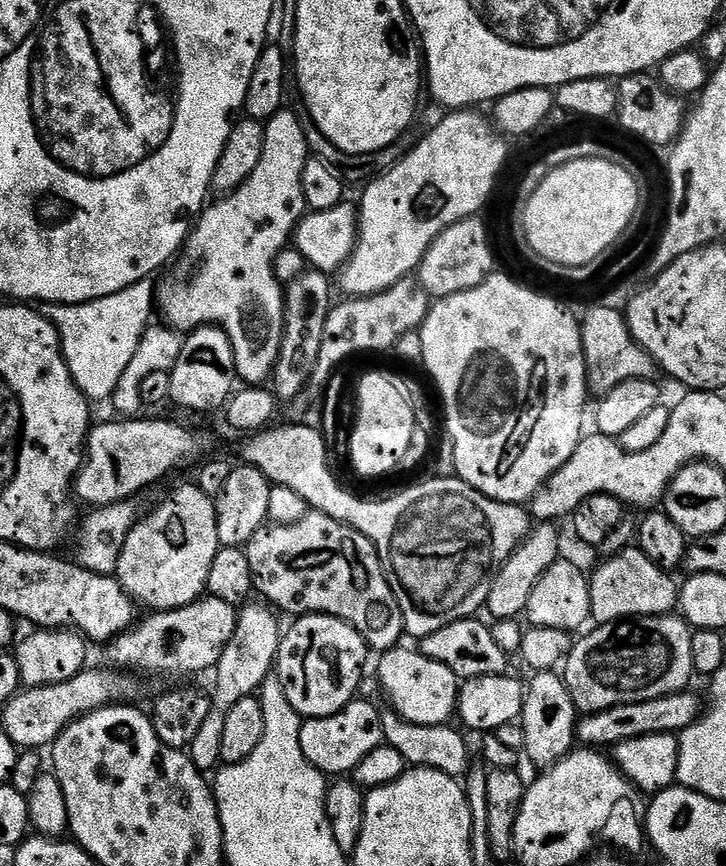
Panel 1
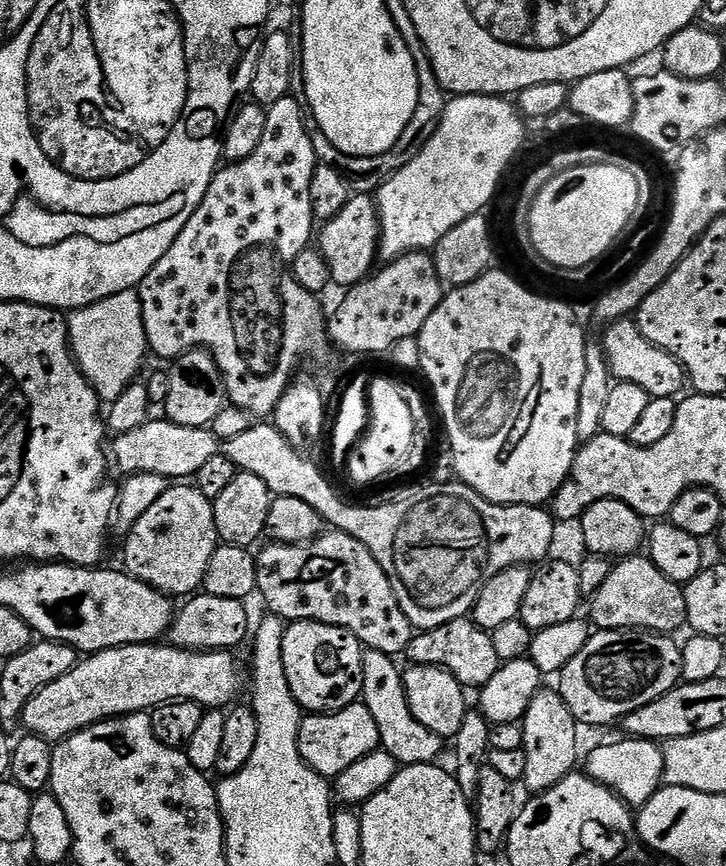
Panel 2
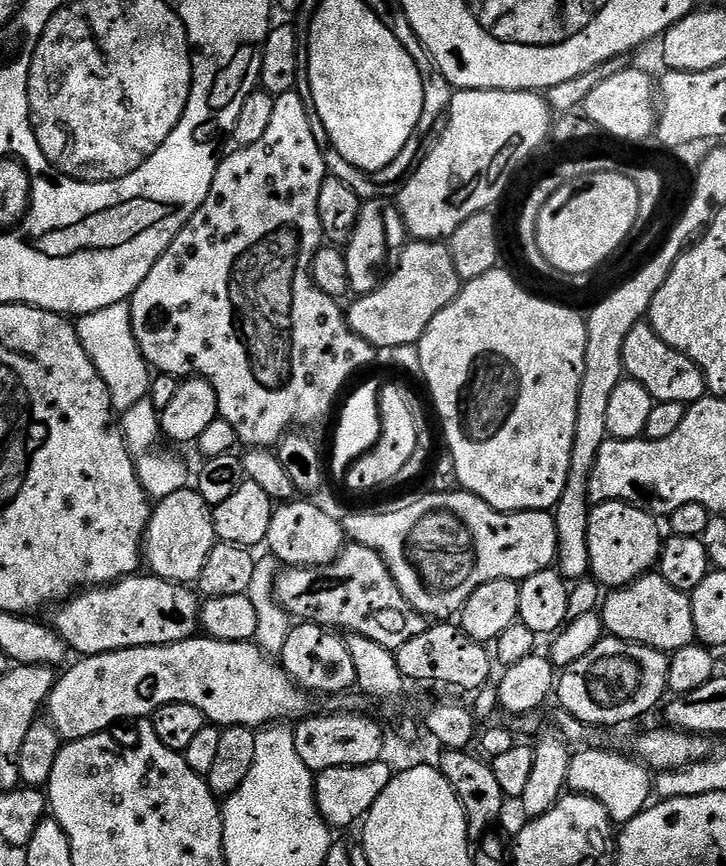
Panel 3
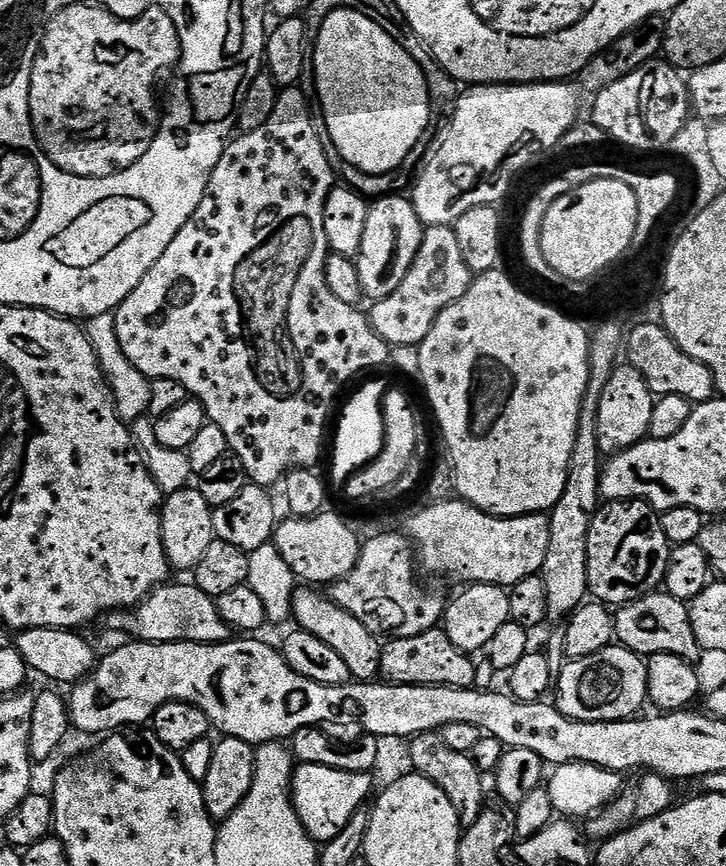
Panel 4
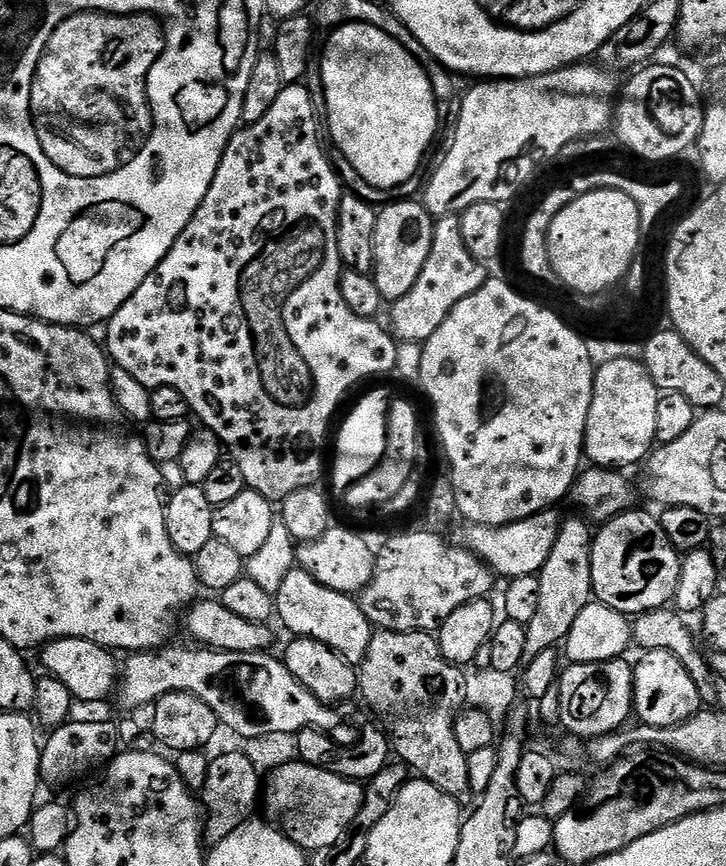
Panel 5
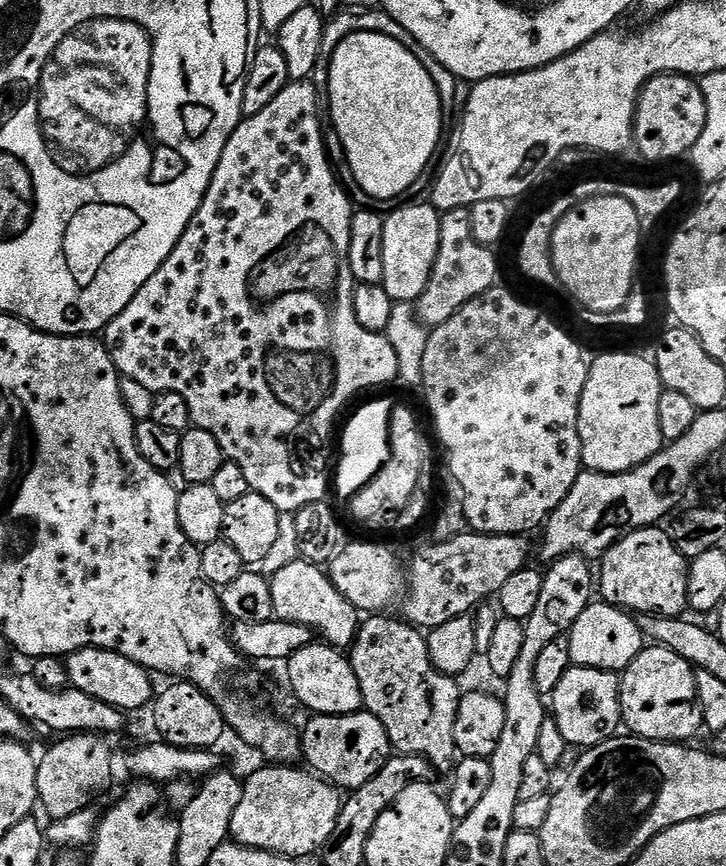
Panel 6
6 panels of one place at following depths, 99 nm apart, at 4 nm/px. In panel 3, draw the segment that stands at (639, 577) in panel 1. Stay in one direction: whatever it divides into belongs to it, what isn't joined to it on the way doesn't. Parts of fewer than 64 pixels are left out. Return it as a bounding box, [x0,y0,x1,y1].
[598,574,696,654]

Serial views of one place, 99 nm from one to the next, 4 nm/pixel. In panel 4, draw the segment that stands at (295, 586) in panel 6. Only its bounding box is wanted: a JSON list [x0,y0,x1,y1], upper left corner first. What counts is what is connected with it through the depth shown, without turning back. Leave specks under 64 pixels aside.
[292,586,381,682]

